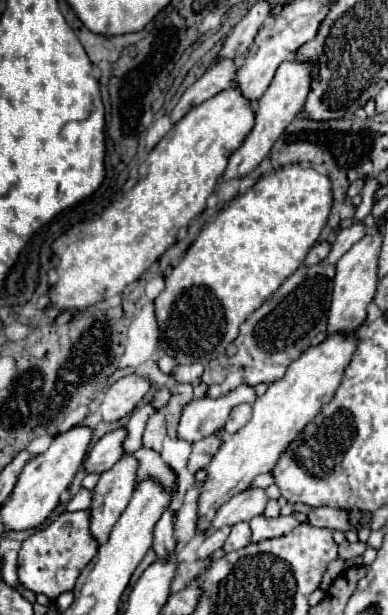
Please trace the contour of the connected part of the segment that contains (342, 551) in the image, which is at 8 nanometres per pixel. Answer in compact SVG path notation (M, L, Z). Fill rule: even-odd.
M343 541L339 545L339 557L343 557L343 559L355 559L355 557L363 555L365 549L367 549L367 543L363 543L363 541L357 541L357 543Z

